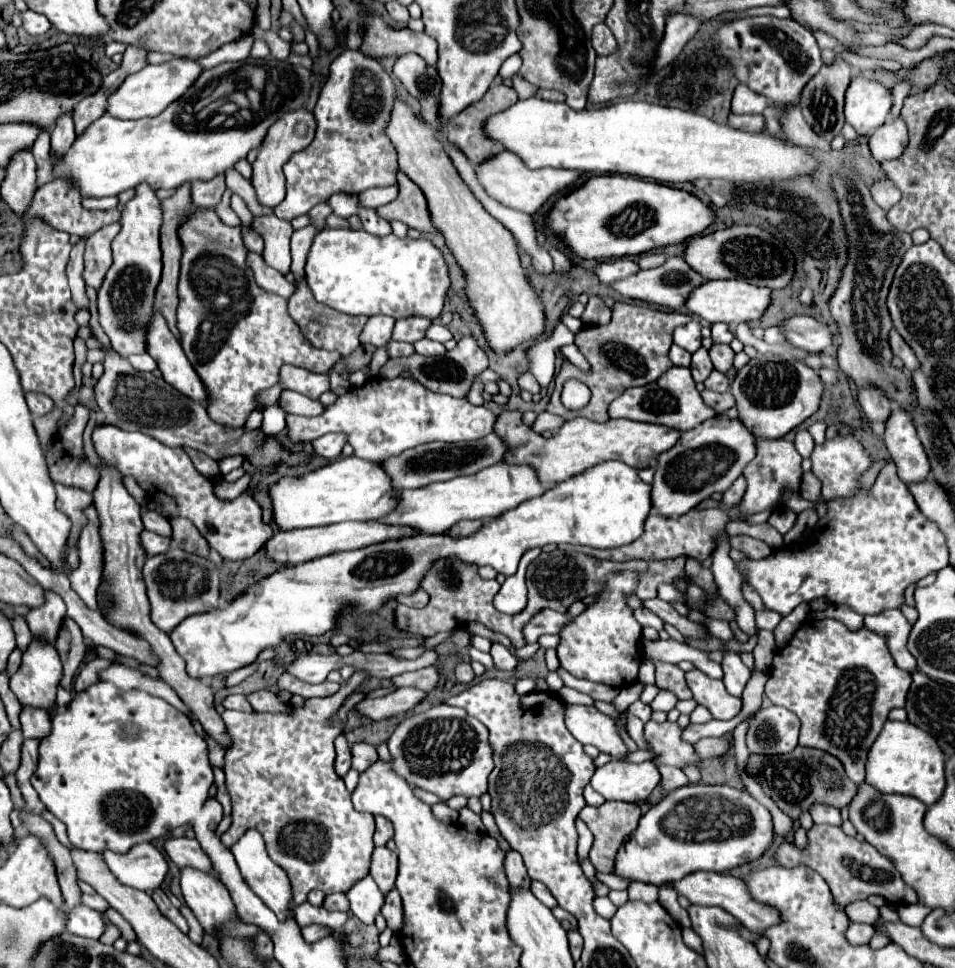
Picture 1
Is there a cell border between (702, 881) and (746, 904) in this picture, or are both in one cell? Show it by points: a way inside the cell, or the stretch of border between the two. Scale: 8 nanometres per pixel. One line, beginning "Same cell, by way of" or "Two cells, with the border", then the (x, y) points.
Same cell, by way of (717, 889), (740, 899)

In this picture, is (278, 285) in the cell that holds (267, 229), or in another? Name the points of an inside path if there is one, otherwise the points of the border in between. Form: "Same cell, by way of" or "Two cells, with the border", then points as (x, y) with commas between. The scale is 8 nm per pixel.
Two cells, with the border (262, 254), (263, 260), (265, 260), (265, 262), (269, 266), (271, 266), (271, 268), (278, 270), (281, 274), (284, 274), (286, 276)

